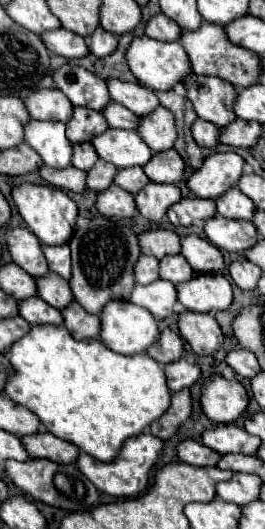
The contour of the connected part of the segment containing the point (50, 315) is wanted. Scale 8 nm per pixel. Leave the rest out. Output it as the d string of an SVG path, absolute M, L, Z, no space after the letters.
M31 297L31 299L23 299L19 301L19 315L29 321L31 325L61 325L63 317L59 309L53 309L51 305L47 305L43 299L39 297Z

